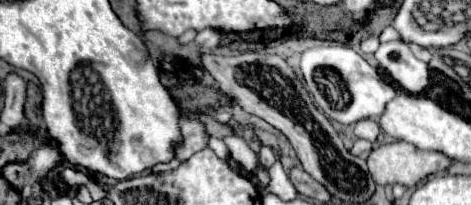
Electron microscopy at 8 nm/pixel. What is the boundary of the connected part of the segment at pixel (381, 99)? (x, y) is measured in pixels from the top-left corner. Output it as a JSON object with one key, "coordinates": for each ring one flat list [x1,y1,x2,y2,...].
{"coordinates":[[329,45,329,47,313,47,313,49,307,49,301,55,301,63,299,63,299,69,303,73,303,79,305,81,311,81,311,73,315,73,315,69,319,69,319,67,329,67,329,69,337,71,341,75,341,81,345,83,349,95,351,95,351,103,345,109,333,109,333,115,331,115,335,121,339,121,343,125,351,125,351,123,357,123,361,119,377,119,385,111,387,101,391,101,395,97,395,89,389,83,385,83,379,77,377,69,371,67,351,47,345,47,345,45]]}

